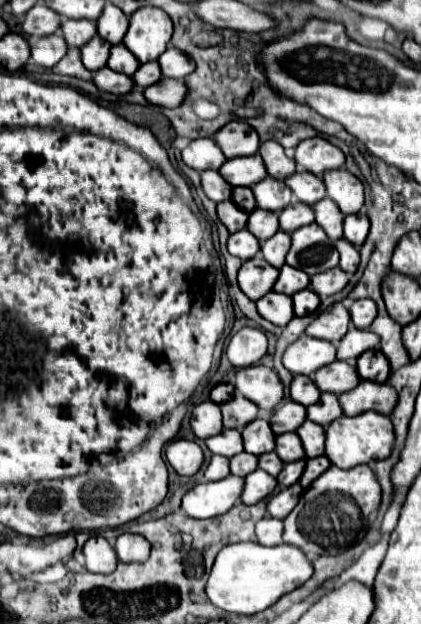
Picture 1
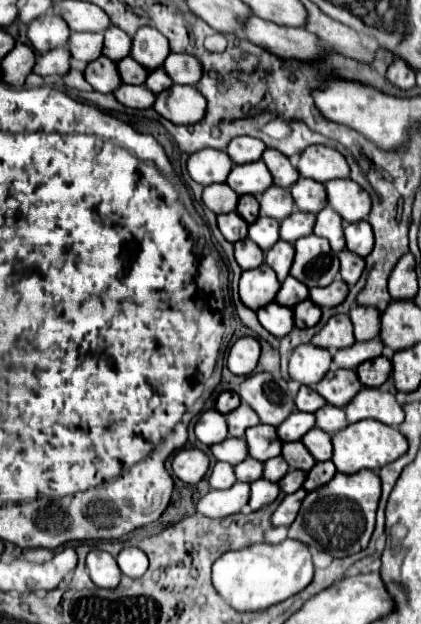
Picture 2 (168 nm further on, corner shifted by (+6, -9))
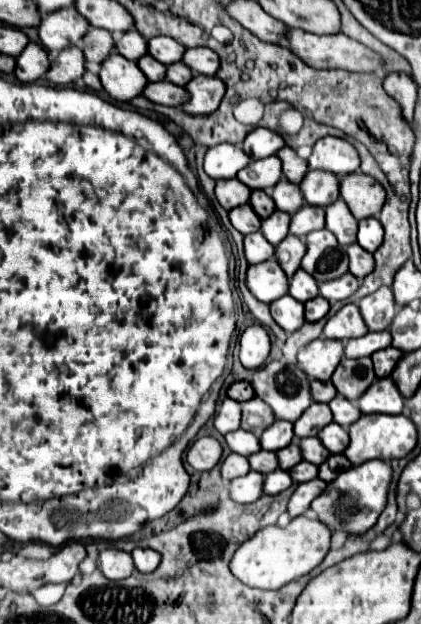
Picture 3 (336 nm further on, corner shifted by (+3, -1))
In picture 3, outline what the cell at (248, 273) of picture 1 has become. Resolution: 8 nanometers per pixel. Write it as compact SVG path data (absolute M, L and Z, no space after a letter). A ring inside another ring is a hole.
M271 258L263 264L249 266L247 286L257 300L271 304L289 292L289 278L281 270L277 258Z

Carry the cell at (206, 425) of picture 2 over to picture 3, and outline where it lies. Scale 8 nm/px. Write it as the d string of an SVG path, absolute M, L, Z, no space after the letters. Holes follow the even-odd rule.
M225 398L215 416L215 428L221 434L229 434L239 428L239 420L241 420L241 404L231 398Z

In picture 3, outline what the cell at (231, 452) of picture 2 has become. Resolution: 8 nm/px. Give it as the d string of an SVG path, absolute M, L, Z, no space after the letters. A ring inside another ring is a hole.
M235 430L231 434L225 436L231 452L237 452L241 456L251 456L255 452L261 450L261 444L259 444L259 438L253 434L253 432L247 432L247 430Z

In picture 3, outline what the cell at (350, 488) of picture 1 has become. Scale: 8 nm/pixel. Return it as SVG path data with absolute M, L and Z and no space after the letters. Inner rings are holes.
M371 460L353 466L343 474L339 474L335 482L329 482L327 490L311 504L311 510L317 512L317 518L323 524L327 524L331 530L347 530L351 534L363 534L367 528L371 528L377 522L379 514L385 508L391 478L393 478L393 470L391 464L385 460Z

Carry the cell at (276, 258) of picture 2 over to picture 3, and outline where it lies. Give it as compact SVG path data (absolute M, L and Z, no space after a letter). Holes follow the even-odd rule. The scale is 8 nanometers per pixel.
M289 234L281 244L277 244L275 256L277 256L281 268L285 270L285 274L287 274L289 278L299 270L301 258L305 256L305 252L307 252L305 242L303 242L301 238L293 236L293 234Z

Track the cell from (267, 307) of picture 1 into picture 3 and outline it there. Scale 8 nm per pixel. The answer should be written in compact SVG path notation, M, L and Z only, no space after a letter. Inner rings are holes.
M285 294L283 298L275 300L271 304L271 316L275 318L275 322L287 332L293 334L295 330L299 330L305 324L305 314L303 314L303 304L297 302L295 298L291 298L289 294Z

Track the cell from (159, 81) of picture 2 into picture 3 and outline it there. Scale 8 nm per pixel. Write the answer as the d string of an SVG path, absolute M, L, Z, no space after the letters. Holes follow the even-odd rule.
M175 62L175 64L167 66L167 80L171 80L173 84L185 86L191 78L193 78L193 72L183 62Z

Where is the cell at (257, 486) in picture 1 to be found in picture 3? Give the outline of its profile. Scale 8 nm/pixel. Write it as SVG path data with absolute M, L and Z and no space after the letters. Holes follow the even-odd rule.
M275 470L265 476L265 494L279 494L291 486L291 476L285 470Z

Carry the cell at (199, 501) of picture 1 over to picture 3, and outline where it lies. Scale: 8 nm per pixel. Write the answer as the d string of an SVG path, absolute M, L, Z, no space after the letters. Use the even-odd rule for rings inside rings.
M251 470L247 476L235 478L231 482L229 496L239 504L251 504L263 494L263 482L265 482L265 476Z

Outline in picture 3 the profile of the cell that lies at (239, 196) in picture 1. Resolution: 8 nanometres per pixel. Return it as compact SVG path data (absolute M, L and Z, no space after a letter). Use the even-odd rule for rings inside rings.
M253 190L253 194L251 194L251 202L249 202L249 204L253 206L253 210L257 212L259 218L269 218L269 216L273 214L273 210L275 210L275 202L273 202L273 198L267 196L263 190Z

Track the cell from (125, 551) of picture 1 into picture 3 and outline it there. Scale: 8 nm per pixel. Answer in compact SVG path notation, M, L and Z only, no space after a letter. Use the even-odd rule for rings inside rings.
M135 548L135 550L131 552L131 556L133 556L135 568L137 568L139 572L151 572L151 570L155 570L155 568L159 566L159 562L161 562L161 554L155 552L155 550L151 550L151 548Z

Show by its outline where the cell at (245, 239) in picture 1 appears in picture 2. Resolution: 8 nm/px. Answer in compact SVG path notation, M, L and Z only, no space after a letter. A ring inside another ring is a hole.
M244 238L234 244L234 258L242 270L252 270L262 264L264 252L256 244L252 244L250 238Z

